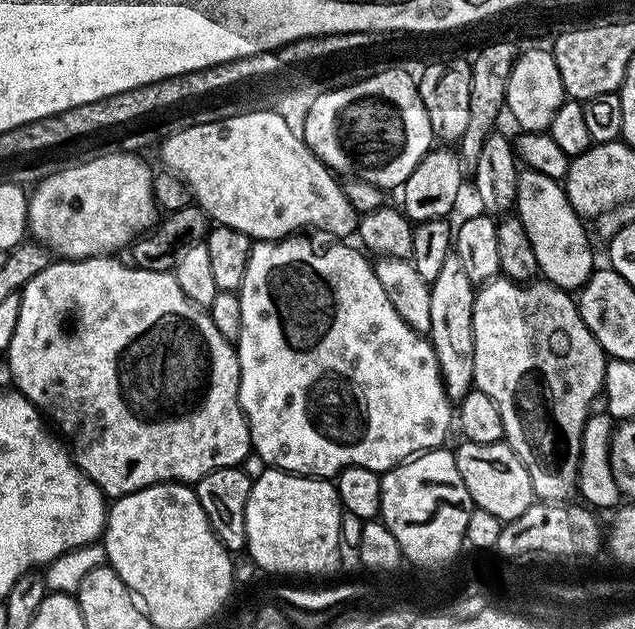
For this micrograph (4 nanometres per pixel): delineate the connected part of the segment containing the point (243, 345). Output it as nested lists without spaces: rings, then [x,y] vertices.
[[[292,234],[281,240],[261,240],[251,245],[251,253],[249,254],[249,262],[245,266],[245,278],[243,284],[239,287],[238,298],[241,302],[241,334],[237,341],[237,351],[239,354],[239,401],[243,407],[243,413],[247,419],[247,425],[251,431],[251,447],[254,455],[260,456],[264,461],[264,465],[279,468],[283,472],[293,472],[296,476],[313,476],[316,478],[335,478],[339,473],[344,472],[346,468],[353,466],[361,466],[368,468],[380,474],[388,472],[390,468],[395,468],[398,464],[404,463],[411,459],[412,456],[419,455],[420,452],[427,452],[431,448],[444,447],[447,431],[453,428],[453,401],[447,397],[447,391],[443,385],[441,378],[441,370],[437,362],[437,354],[434,346],[431,345],[430,339],[426,335],[417,333],[410,328],[401,318],[401,314],[397,314],[397,310],[393,310],[393,302],[389,302],[389,297],[385,295],[385,290],[381,290],[381,282],[377,282],[377,274],[375,273],[372,261],[358,247],[350,248],[347,242],[331,242],[328,248],[314,248],[307,240],[302,240],[302,235]]]

